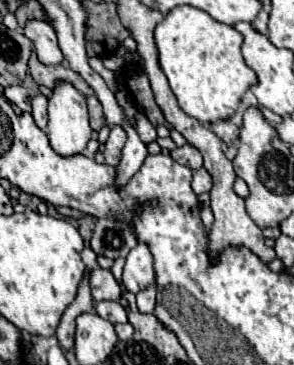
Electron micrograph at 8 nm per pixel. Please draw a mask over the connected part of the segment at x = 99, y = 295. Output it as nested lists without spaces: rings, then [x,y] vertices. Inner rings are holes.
[[[95,266],[89,270],[89,286],[91,286],[91,296],[95,302],[121,298],[121,288],[117,286],[111,270],[105,270],[101,266]]]

